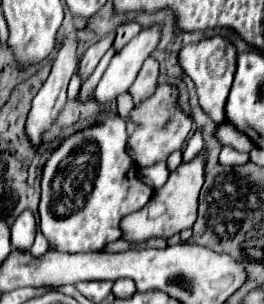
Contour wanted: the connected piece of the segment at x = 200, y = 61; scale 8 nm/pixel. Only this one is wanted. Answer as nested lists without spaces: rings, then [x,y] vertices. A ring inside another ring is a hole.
[[[212,37],[212,39],[204,39],[196,45],[188,45],[180,51],[178,55],[178,63],[182,67],[182,71],[194,81],[196,85],[196,95],[198,95],[198,101],[202,103],[202,109],[204,113],[214,121],[214,123],[222,123],[224,121],[224,105],[226,105],[226,97],[228,97],[228,91],[230,91],[230,85],[232,85],[232,77],[234,77],[234,67],[236,67],[236,51],[234,47],[230,45],[230,41],[222,39],[222,37]],[[222,51],[222,61],[224,61],[224,67],[220,67],[218,71],[212,67],[212,57],[214,53]]]

